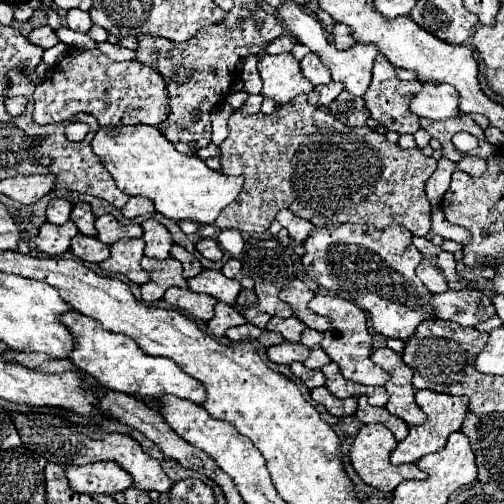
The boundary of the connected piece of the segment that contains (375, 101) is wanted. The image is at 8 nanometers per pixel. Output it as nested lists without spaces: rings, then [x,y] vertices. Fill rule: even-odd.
[[[379,54],[375,58],[371,86],[365,94],[365,102],[367,102],[367,108],[371,112],[371,118],[375,118],[387,130],[395,130],[399,134],[415,134],[421,126],[419,126],[419,116],[409,110],[409,96],[415,94],[415,90],[419,90],[419,86],[421,86],[419,82],[399,80],[395,74],[395,66],[391,66],[391,62],[387,62],[387,58],[383,54]]]

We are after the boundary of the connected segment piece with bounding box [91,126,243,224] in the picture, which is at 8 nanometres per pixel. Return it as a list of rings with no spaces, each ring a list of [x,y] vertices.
[[[111,126],[99,128],[91,140],[91,148],[101,164],[109,170],[119,190],[129,196],[147,196],[155,202],[155,210],[169,220],[191,220],[213,224],[219,212],[229,206],[243,188],[241,176],[227,176],[211,170],[199,156],[181,154],[153,126]]]

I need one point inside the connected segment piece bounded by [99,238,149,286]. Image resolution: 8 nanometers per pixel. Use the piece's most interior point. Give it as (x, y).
(126, 255)

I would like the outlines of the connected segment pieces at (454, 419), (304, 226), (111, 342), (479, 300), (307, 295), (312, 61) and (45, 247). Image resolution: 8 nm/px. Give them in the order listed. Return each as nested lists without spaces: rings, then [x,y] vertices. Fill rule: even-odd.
[[[417,390],[415,402],[427,414],[427,420],[421,426],[409,428],[409,436],[403,442],[399,442],[399,446],[391,454],[393,464],[415,464],[419,458],[431,452],[439,452],[445,446],[445,440],[449,438],[449,434],[461,430],[461,424],[467,412],[467,398],[463,396],[449,396],[449,394],[439,394],[431,390]]]
[[[281,210],[277,214],[277,220],[281,222],[283,228],[289,230],[289,236],[295,240],[295,242],[305,242],[309,232],[315,228],[309,220],[303,220],[299,216],[295,216],[291,210]]]
[[[69,310],[59,316],[59,322],[67,326],[75,340],[75,348],[71,350],[69,358],[71,362],[93,376],[103,388],[115,390],[115,392],[125,392],[131,396],[147,396],[147,398],[159,398],[165,394],[173,394],[177,398],[187,398],[195,404],[203,404],[205,390],[195,382],[195,378],[185,376],[175,362],[159,356],[147,356],[135,342],[131,342],[129,336],[125,334],[115,334],[109,332],[97,322],[95,318],[83,316],[75,310]]]
[[[465,288],[459,292],[447,290],[443,294],[437,294],[433,296],[433,306],[437,318],[453,320],[461,326],[475,326],[497,314],[491,300],[473,288]]]
[[[293,280],[281,294],[279,298],[283,298],[283,302],[287,302],[293,308],[293,314],[309,328],[317,330],[317,332],[325,332],[329,328],[329,318],[323,318],[315,312],[311,312],[307,308],[307,304],[311,302],[315,294],[301,282],[301,280]]]
[[[309,52],[303,60],[301,60],[301,70],[305,74],[305,78],[309,78],[315,86],[319,84],[327,84],[331,82],[331,76],[329,76],[329,70],[327,66],[321,62],[321,58],[313,52]]]
[[[71,220],[63,226],[55,226],[55,224],[45,222],[39,230],[39,236],[35,238],[35,244],[41,252],[45,252],[49,256],[59,256],[65,250],[69,250],[69,244],[77,232],[79,230]]]

